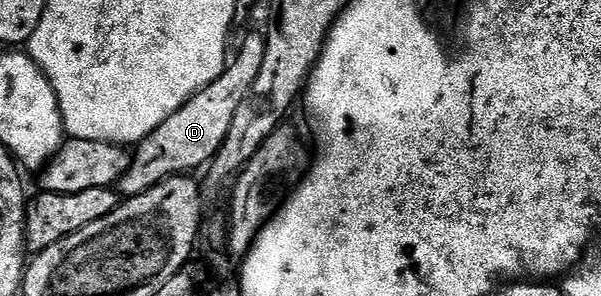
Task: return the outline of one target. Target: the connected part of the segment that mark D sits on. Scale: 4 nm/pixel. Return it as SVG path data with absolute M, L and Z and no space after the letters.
M257 33L257 35L245 36L239 56L236 59L234 56L233 62L223 72L222 77L205 85L205 89L201 89L193 98L185 101L185 105L181 105L181 109L177 109L177 113L173 113L173 117L161 121L161 125L157 129L153 129L153 133L149 133L138 143L131 155L129 169L118 181L118 194L123 197L140 195L153 189L158 183L164 183L165 180L171 179L174 175L187 175L195 173L191 171L197 170L198 167L200 169L206 168L223 144L229 131L229 125L233 125L233 117L236 115L238 107L241 106L241 101L245 101L245 93L249 93L249 89L253 89L253 81L257 81L257 73L261 70L261 60L264 58L265 41L263 35Z

